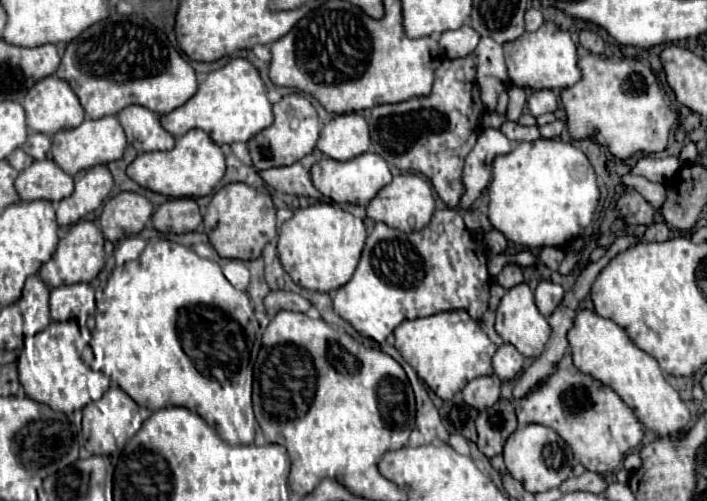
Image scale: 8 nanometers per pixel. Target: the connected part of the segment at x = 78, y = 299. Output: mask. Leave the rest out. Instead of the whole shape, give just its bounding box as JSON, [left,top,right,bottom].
[51,284,89,322]

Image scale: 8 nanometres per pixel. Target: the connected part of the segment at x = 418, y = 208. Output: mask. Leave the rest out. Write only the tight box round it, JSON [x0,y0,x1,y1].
[367,173,435,232]

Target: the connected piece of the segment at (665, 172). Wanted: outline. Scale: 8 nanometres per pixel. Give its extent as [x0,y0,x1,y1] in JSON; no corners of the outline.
[633,156,679,182]

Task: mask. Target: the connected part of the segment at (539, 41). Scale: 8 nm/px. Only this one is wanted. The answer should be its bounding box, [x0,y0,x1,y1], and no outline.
[505,20,581,90]

